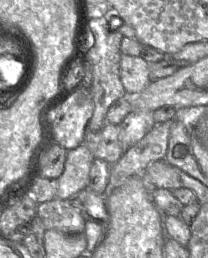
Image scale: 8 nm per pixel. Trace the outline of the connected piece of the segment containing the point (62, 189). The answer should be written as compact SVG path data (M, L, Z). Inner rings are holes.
M83 143L67 150L64 171L58 180L56 198L71 199L89 184L94 156Z

